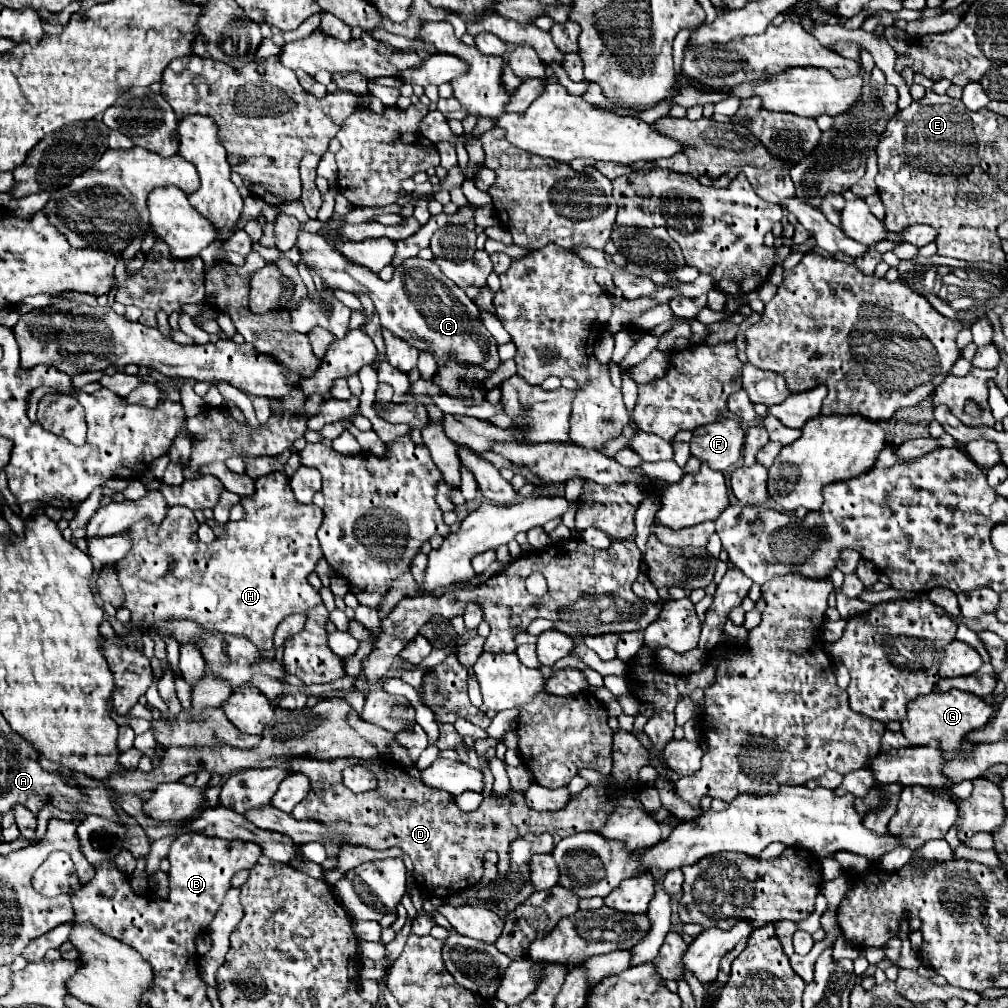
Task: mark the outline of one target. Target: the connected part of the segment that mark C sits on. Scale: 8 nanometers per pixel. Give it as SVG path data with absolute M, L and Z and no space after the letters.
M298 232L296 246L300 252L300 260L306 264L312 276L318 276L332 290L346 290L352 294L366 294L372 298L380 322L384 328L392 330L400 338L406 338L418 350L432 350L436 354L436 364L442 364L446 358L458 358L460 362L478 362L486 366L486 370L496 370L500 366L498 344L492 334L480 322L478 306L454 284L446 278L432 260L414 258L414 294L408 286L410 270L406 266L398 266L392 280L384 282L366 266L350 262L344 254L334 250L320 234L314 232Z

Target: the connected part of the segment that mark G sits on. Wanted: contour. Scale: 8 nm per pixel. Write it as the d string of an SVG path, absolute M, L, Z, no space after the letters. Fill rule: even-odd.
M950 690L946 694L928 694L928 696L916 698L908 706L908 716L906 720L902 720L902 734L914 746L926 746L932 738L938 738L944 752L958 752L966 734L974 730L982 730L992 720L994 712L996 710L992 702L986 702L984 698L972 692Z

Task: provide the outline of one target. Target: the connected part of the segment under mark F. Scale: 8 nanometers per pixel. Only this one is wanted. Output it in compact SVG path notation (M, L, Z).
M726 418L714 424L698 426L690 440L690 452L698 460L706 462L712 470L728 470L738 462L742 444L742 426Z

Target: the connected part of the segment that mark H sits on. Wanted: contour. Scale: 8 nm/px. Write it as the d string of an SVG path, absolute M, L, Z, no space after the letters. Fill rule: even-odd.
M270 472L258 478L256 492L242 498L242 508L246 510L246 516L238 522L228 522L220 540L210 544L204 544L196 538L196 518L186 506L170 506L166 518L160 524L142 518L130 526L128 534L132 538L132 550L126 554L126 558L122 558L122 562L116 564L116 570L126 594L124 608L132 612L132 626L142 630L144 626L150 628L156 622L192 620L206 630L246 636L260 650L270 650L274 630L286 616L324 604L320 592L308 582L308 574L322 556L322 548L316 538L316 530L324 518L322 508L296 502L294 492L290 490L282 472ZM168 560L178 560L174 570L170 570Z

